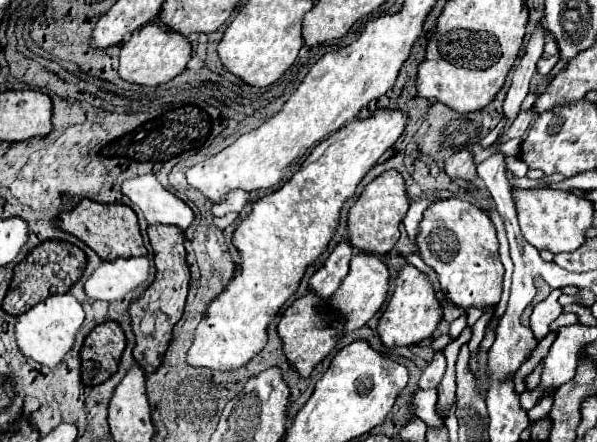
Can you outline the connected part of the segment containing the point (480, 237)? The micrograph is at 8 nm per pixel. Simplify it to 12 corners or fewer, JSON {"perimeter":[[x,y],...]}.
{"perimeter":[[434,202],[420,258],[460,308],[496,306],[496,228],[474,204]]}

